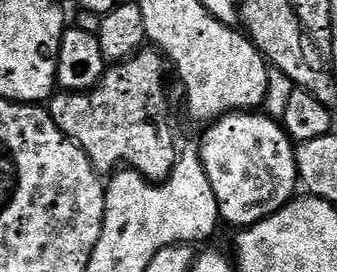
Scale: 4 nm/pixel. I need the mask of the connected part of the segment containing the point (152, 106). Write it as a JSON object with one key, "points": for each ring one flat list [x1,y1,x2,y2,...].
{"points":[[144,47,139,52,134,53,125,61,112,64,107,72,103,74,103,78,95,84,92,89,86,89,84,93,68,93,66,91,59,91,50,98,49,108,51,111,51,118,53,123,57,123,57,127,61,127,61,131,73,143,77,143,81,147,81,151,85,151,85,155,89,155,89,163,93,163,93,167,100,173,100,175,111,175,120,167,135,169,146,180,153,182,164,181,169,179,169,175,173,171,173,167,181,156,181,149,175,146,175,125,171,122,171,101,167,98,167,69,165,58,158,48,150,49]]}

